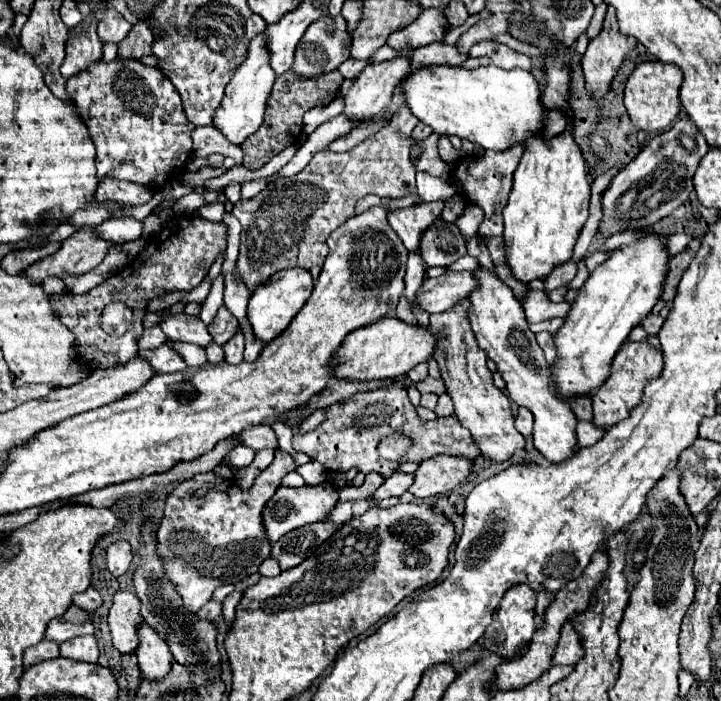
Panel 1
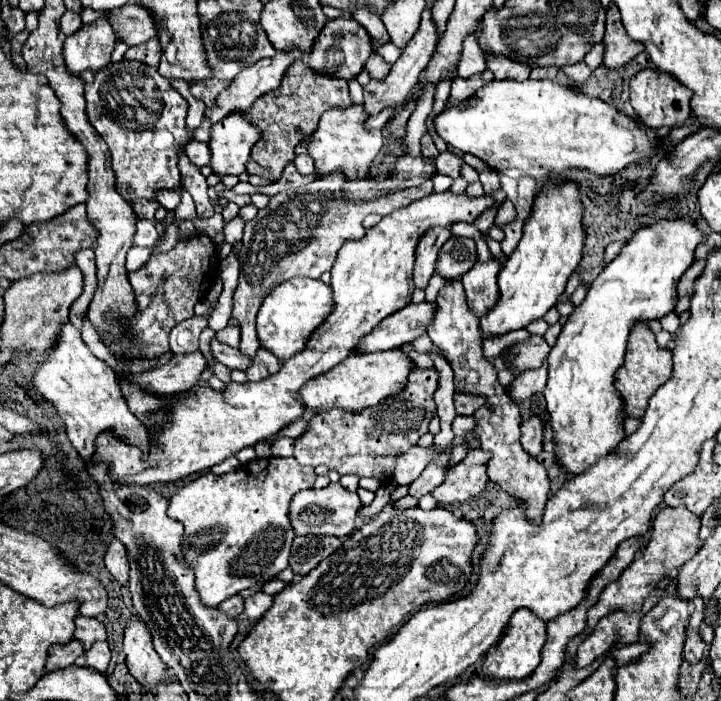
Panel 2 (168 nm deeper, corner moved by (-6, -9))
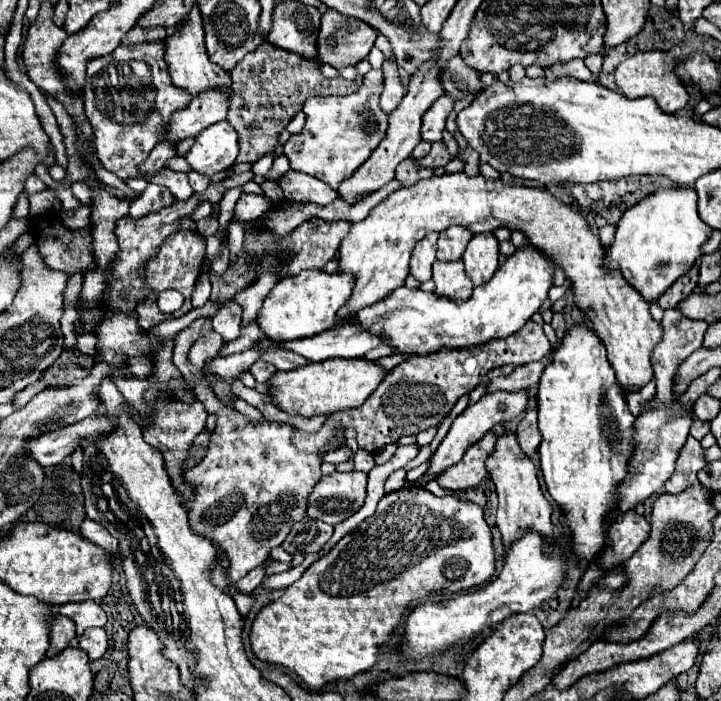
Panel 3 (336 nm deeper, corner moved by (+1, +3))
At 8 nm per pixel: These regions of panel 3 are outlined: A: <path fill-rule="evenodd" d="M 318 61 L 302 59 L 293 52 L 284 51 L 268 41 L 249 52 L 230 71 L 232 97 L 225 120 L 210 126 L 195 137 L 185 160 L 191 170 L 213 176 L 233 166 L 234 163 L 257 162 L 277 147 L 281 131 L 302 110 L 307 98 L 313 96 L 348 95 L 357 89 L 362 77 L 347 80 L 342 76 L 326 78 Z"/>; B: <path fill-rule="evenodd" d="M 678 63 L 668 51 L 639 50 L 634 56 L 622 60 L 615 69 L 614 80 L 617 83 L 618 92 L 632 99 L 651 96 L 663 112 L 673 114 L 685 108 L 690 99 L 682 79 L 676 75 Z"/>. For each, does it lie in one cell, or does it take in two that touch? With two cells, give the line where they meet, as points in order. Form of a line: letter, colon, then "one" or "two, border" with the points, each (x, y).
A: two, border (226, 119), (235, 130), (237, 136), (238, 152), (234, 160), (235, 162)
B: one

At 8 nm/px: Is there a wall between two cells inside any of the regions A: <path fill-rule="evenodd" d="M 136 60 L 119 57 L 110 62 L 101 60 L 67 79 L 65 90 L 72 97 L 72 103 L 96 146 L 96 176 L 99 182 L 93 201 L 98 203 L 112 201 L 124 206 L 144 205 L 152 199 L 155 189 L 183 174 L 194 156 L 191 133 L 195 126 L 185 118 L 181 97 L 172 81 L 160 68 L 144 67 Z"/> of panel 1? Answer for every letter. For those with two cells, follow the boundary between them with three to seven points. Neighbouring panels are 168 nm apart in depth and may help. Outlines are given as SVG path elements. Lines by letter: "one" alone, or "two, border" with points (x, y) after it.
A: two, border (99, 181), (104, 177), (110, 176), (121, 180), (140, 182), (154, 189)

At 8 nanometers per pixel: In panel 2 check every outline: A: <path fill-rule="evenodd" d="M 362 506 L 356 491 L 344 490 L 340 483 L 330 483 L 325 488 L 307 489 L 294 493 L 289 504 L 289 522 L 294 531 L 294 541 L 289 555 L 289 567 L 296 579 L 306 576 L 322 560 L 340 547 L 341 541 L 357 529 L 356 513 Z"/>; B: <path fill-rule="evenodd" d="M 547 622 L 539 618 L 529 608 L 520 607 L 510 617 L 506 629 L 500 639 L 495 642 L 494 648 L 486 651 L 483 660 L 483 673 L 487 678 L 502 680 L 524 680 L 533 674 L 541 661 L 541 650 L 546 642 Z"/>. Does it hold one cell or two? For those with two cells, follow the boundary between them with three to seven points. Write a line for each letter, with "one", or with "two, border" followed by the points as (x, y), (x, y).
A: two, border (295, 536), (327, 534), (335, 535), (341, 540)
B: one

